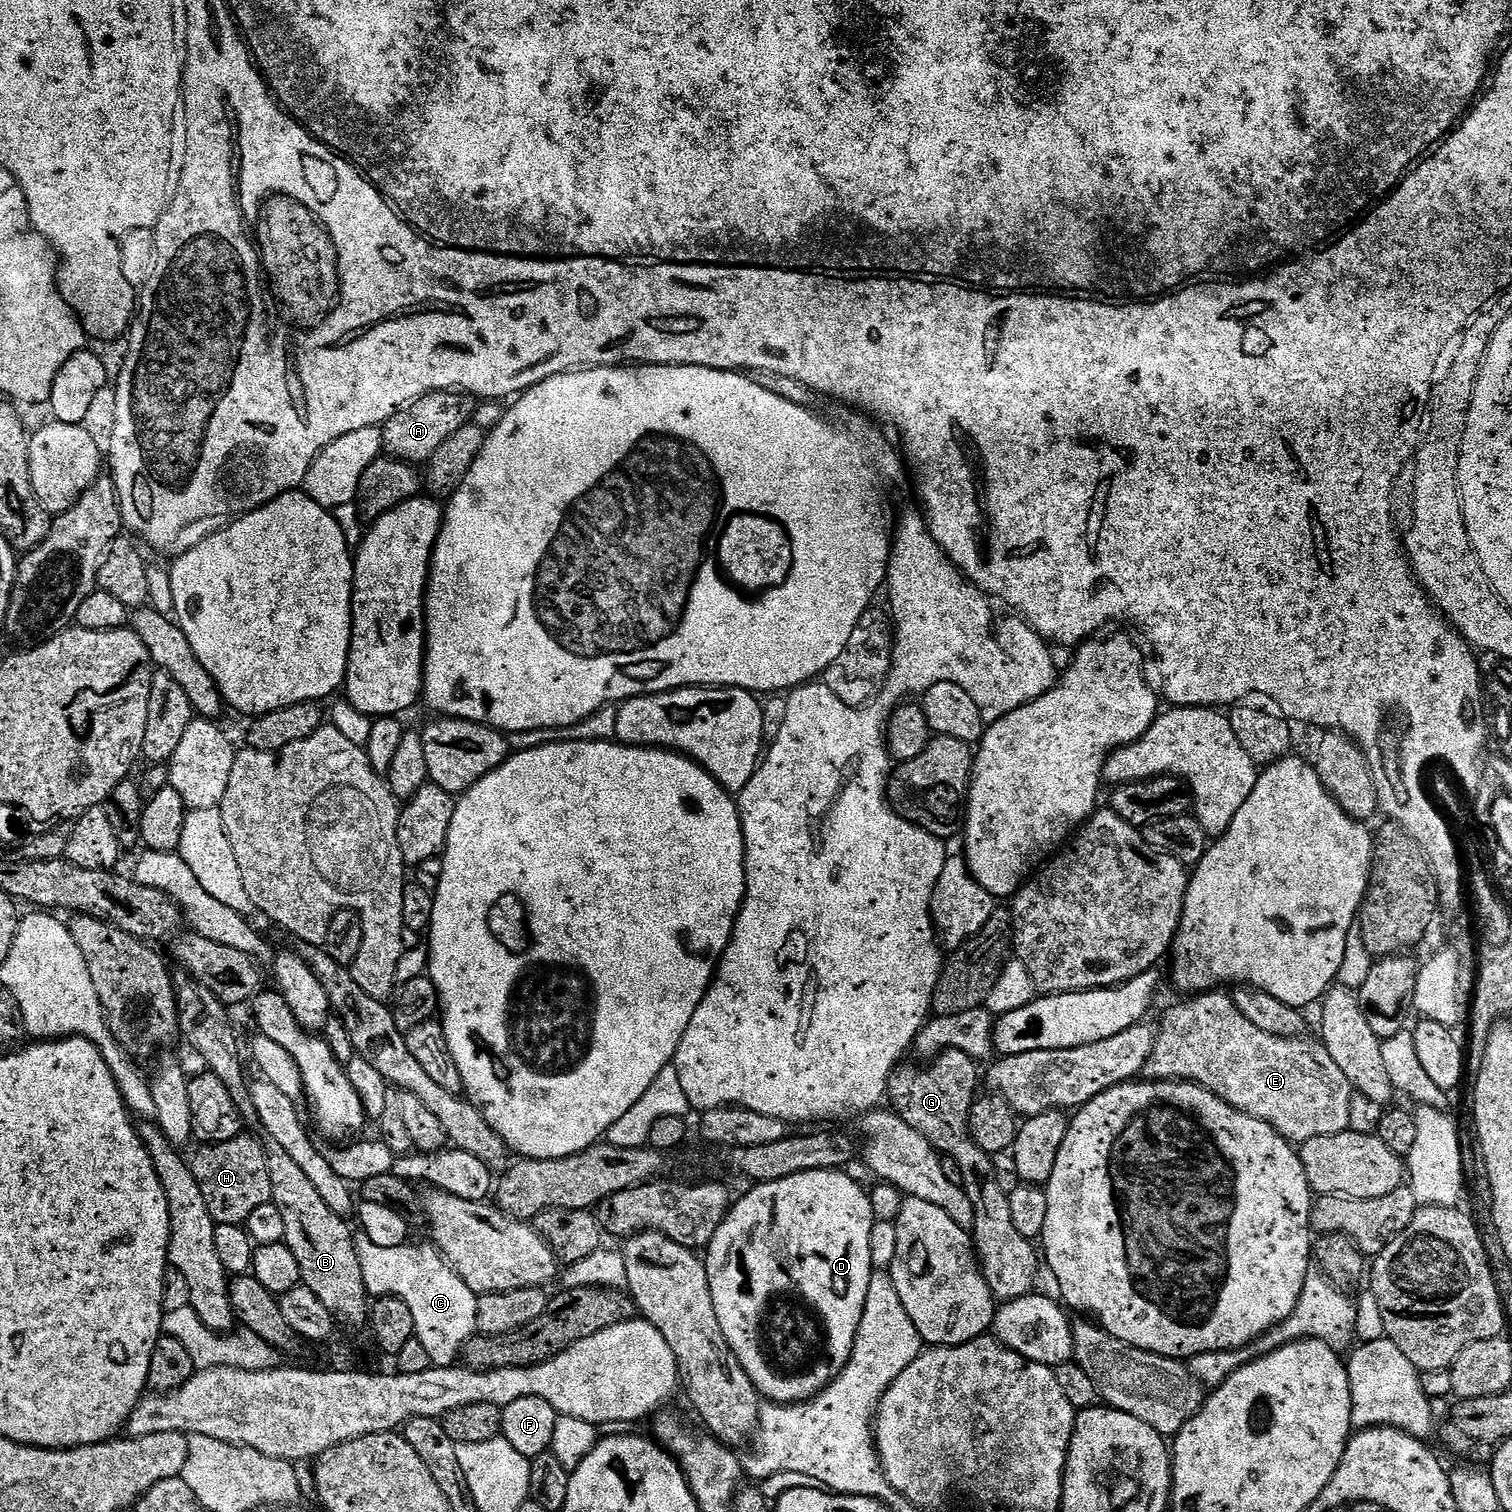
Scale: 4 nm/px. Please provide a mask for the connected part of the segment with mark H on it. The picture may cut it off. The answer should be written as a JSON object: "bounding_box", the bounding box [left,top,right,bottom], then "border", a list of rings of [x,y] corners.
{"bounding_box":[191,1134,272,1225],"border":[[[249,1134],[230,1138],[230,1142],[206,1144],[197,1147],[196,1157],[191,1157],[192,1173],[198,1178],[202,1198],[206,1198],[206,1210],[216,1225],[247,1225],[250,1214],[258,1206],[272,1203],[272,1183],[268,1165],[268,1149],[263,1139],[255,1140]]]}

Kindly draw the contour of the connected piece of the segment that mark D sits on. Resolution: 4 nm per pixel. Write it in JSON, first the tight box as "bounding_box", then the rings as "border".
{"bounding_box":[706,1170,877,1404],"border":[[[810,1170],[802,1174],[790,1174],[790,1178],[782,1178],[765,1184],[757,1183],[740,1201],[733,1203],[728,1209],[722,1226],[714,1234],[706,1249],[706,1263],[710,1278],[711,1294],[714,1308],[722,1325],[726,1340],[734,1350],[738,1362],[750,1374],[756,1391],[765,1401],[774,1404],[800,1404],[811,1400],[850,1362],[854,1342],[858,1334],[858,1326],[862,1322],[862,1314],[866,1306],[866,1290],[872,1281],[873,1267],[870,1258],[870,1230],[877,1219],[872,1209],[872,1198],[867,1187],[863,1188],[858,1181],[844,1170]]]}

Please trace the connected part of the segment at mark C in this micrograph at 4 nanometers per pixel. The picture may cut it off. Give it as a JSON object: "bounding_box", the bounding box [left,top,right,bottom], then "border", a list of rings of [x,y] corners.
{"bounding_box":[358,1235,478,1368],"border":[[[361,1235],[358,1247],[362,1278],[369,1297],[397,1296],[410,1306],[410,1314],[414,1314],[414,1338],[430,1354],[432,1367],[450,1368],[461,1359],[465,1342],[476,1332],[478,1296],[441,1256],[439,1248],[428,1244],[409,1242],[387,1248],[374,1246],[370,1238]]]}

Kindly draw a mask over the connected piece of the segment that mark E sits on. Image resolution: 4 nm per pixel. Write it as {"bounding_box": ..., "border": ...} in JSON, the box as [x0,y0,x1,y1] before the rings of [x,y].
{"bounding_box":[1146,990,1354,1146],"border":[[[1224,990],[1202,992],[1185,1000],[1188,1000],[1185,1004],[1174,1005],[1158,1024],[1154,1050],[1146,1069],[1151,1079],[1200,1084],[1217,1092],[1230,1106],[1274,1126],[1278,1134],[1296,1146],[1305,1144],[1308,1139],[1336,1135],[1349,1129],[1354,1089],[1350,1078],[1342,1074],[1342,1066],[1330,1058],[1330,1050],[1326,1050],[1323,1042],[1316,1038],[1275,1036],[1258,1030],[1258,1026],[1234,1006],[1231,995]]]}

